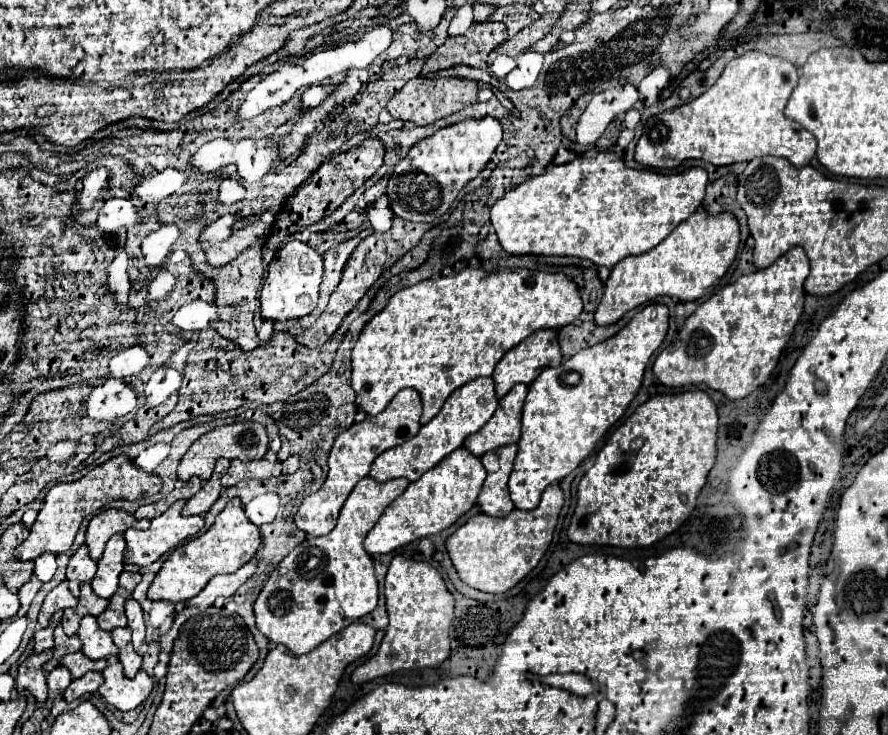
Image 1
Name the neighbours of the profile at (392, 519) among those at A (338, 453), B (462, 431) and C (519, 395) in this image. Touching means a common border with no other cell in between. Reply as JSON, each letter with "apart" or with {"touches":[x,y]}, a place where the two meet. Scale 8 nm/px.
{"A":"apart","B":{"touches":[436,464]},"C":{"touches":[470,451]}}

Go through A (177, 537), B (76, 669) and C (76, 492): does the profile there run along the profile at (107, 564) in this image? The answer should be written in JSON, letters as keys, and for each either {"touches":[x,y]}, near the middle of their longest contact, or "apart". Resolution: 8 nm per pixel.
{"A":{"touches":[125,548]},"B":"apart","C":"apart"}

